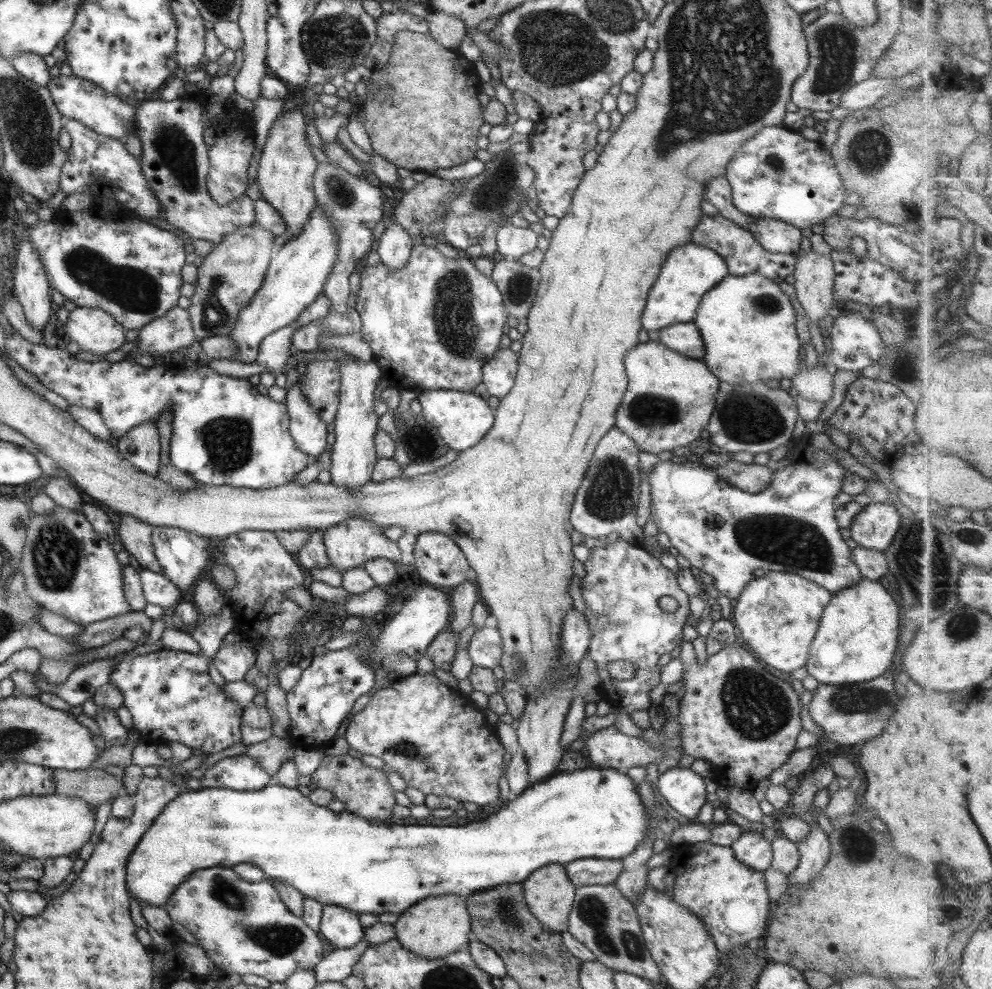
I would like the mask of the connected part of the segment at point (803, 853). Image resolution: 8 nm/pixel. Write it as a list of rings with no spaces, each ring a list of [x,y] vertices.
[[[815,822],[810,825],[810,828],[807,836],[795,844],[799,863],[791,870],[791,874],[787,874],[787,880],[791,886],[809,883],[829,859],[828,835]]]

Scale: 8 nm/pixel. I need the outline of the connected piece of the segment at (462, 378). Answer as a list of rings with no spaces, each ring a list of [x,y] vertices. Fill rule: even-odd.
[[[419,244],[412,246],[405,266],[399,268],[399,270],[391,270],[391,268],[387,268],[381,262],[375,266],[366,266],[363,263],[357,270],[360,278],[360,286],[359,290],[355,293],[354,301],[356,306],[353,308],[360,316],[361,326],[359,333],[363,337],[363,340],[371,347],[371,351],[373,351],[372,360],[381,369],[382,377],[389,384],[393,382],[393,384],[390,384],[390,387],[395,386],[395,388],[405,388],[405,390],[454,390],[471,393],[482,382],[481,367],[487,361],[491,360],[493,353],[499,347],[499,338],[503,334],[503,324],[505,324],[507,314],[503,306],[501,293],[499,293],[497,287],[489,277],[485,277],[475,269],[473,262],[463,259],[463,255],[460,255],[457,259],[446,258],[435,247],[429,248],[429,246]]]

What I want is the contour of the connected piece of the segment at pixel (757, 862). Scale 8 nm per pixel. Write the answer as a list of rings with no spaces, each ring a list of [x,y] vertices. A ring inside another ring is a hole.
[[[745,831],[731,843],[731,850],[735,859],[741,864],[762,872],[770,868],[772,848],[769,842],[756,831]]]

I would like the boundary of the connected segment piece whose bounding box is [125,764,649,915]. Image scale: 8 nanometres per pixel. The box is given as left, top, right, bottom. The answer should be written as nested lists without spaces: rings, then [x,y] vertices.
[[[585,764],[583,768],[572,769],[569,773],[557,772],[549,776],[545,782],[533,783],[517,796],[511,797],[507,803],[495,809],[495,814],[491,814],[485,820],[475,820],[468,822],[465,826],[421,826],[419,824],[397,825],[390,822],[369,821],[365,818],[355,816],[344,810],[332,812],[325,806],[317,806],[309,802],[309,798],[303,796],[296,788],[285,788],[274,782],[260,788],[259,790],[231,790],[229,788],[203,788],[193,791],[184,791],[177,793],[173,800],[169,801],[164,809],[154,818],[154,821],[141,834],[137,846],[129,854],[128,862],[125,868],[125,887],[130,896],[138,904],[147,903],[147,905],[163,907],[169,895],[175,890],[175,887],[183,882],[193,871],[205,868],[224,867],[231,869],[238,863],[256,865],[268,880],[275,879],[285,884],[290,884],[293,888],[304,897],[315,900],[319,904],[327,906],[341,906],[351,912],[359,914],[379,915],[383,912],[391,914],[400,914],[407,910],[409,906],[417,904],[423,898],[429,896],[441,896],[441,894],[455,894],[455,896],[472,895],[475,892],[481,892],[485,888],[493,888],[501,884],[520,883],[525,880],[534,870],[541,869],[546,865],[565,866],[569,862],[583,859],[595,858],[604,860],[621,860],[628,854],[631,854],[637,844],[645,838],[646,826],[649,826],[649,819],[645,816],[645,805],[639,799],[639,793],[635,789],[635,784],[626,774],[615,769],[594,768]]]

